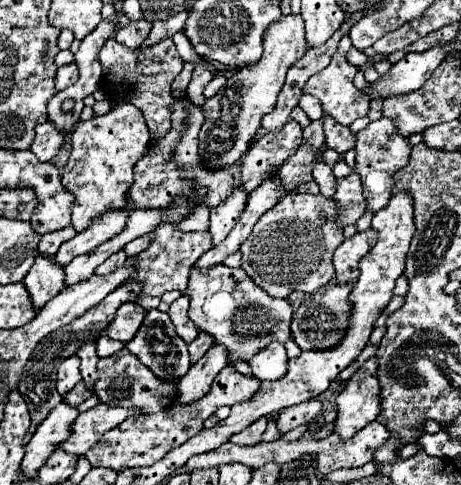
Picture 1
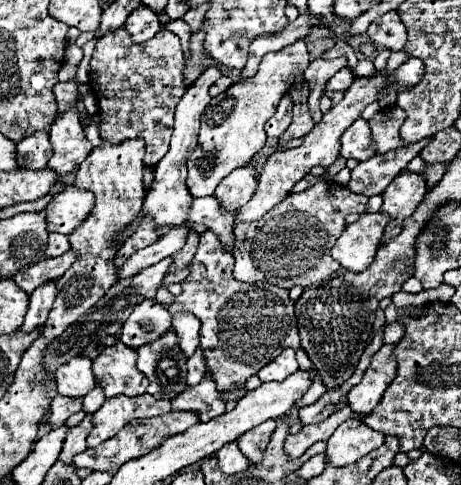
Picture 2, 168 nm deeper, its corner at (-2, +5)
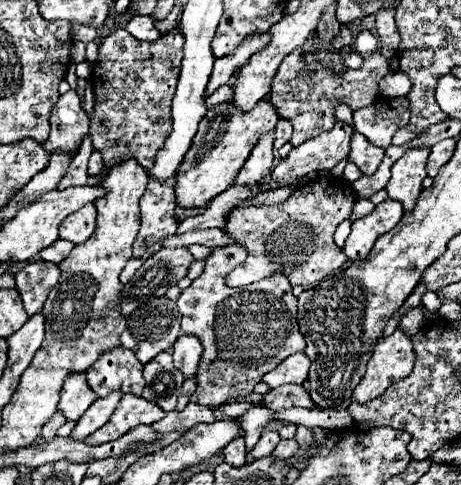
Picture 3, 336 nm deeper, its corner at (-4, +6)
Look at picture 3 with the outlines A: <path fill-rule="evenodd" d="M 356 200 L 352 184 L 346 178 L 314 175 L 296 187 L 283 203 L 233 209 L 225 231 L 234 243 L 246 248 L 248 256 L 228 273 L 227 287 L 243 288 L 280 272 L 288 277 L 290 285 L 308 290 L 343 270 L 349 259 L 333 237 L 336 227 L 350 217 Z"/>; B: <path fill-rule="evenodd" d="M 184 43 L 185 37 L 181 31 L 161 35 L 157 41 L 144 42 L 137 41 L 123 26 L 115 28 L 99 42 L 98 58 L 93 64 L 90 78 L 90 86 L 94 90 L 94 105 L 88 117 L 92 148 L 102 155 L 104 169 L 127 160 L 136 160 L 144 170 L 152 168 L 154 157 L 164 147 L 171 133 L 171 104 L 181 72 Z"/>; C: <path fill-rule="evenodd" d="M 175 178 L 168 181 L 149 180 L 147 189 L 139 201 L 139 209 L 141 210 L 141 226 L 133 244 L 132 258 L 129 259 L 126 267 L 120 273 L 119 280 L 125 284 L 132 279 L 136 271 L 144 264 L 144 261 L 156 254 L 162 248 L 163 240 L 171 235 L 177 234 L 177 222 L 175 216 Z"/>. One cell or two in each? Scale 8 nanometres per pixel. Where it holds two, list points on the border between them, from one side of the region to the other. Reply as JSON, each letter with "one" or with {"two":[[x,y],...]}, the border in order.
{"A":"one","B":"one","C":"one"}

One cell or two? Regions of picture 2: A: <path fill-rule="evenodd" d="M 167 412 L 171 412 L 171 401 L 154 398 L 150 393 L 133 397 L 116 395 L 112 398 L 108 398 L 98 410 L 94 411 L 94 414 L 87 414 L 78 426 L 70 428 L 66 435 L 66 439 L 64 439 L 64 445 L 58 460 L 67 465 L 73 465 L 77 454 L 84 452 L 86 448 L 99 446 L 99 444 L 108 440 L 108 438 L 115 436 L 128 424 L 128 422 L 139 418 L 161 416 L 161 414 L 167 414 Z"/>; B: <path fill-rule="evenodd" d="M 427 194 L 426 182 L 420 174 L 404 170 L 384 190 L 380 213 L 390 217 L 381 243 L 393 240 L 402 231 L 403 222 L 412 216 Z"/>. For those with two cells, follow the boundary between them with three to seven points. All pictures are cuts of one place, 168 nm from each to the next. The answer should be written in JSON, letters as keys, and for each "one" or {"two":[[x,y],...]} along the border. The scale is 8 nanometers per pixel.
{"A":{"two":[[92,415],[92,427],[85,438],[85,442],[89,447]]},"B":"one"}

